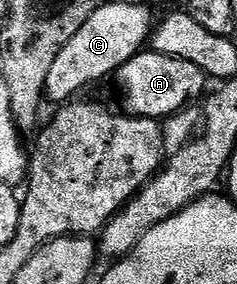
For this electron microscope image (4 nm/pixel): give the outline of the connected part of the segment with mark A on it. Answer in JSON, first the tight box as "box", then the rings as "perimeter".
{"box":[116,50,208,121],"perimeter":[[[143,50],[128,62],[124,62],[124,66],[116,73],[117,80],[122,87],[121,107],[129,115],[143,116],[156,121],[189,109],[193,100],[201,101],[208,83],[206,72],[200,70],[200,66],[184,62],[184,58],[172,58],[168,54],[160,54],[153,50]]]}

